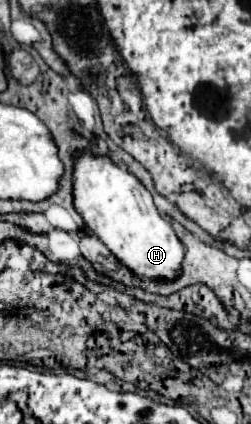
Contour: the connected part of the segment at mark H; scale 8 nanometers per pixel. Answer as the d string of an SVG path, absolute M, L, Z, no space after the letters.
M89 152L77 154L73 172L75 208L87 228L113 252L119 264L127 266L137 278L171 282L179 278L185 246L173 226L157 212L151 194L129 170L121 170L109 156Z

